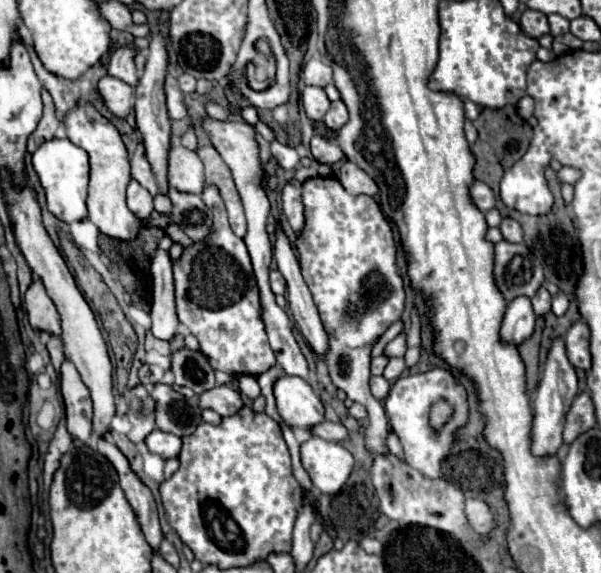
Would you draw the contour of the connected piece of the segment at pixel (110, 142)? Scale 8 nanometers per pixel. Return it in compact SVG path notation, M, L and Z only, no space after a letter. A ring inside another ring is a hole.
M78 105L64 119L68 139L82 147L90 155L90 189L88 189L88 219L100 229L100 233L130 241L140 231L140 219L126 205L126 185L130 181L128 153L116 127L91 105Z

